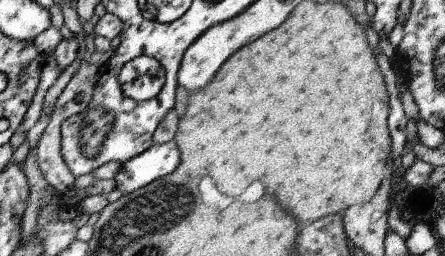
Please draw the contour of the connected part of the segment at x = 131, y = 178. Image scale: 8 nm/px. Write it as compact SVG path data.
M175 140L153 144L148 150L121 164L118 173L113 177L115 189L127 195L153 180L169 175L176 170L180 157Z

